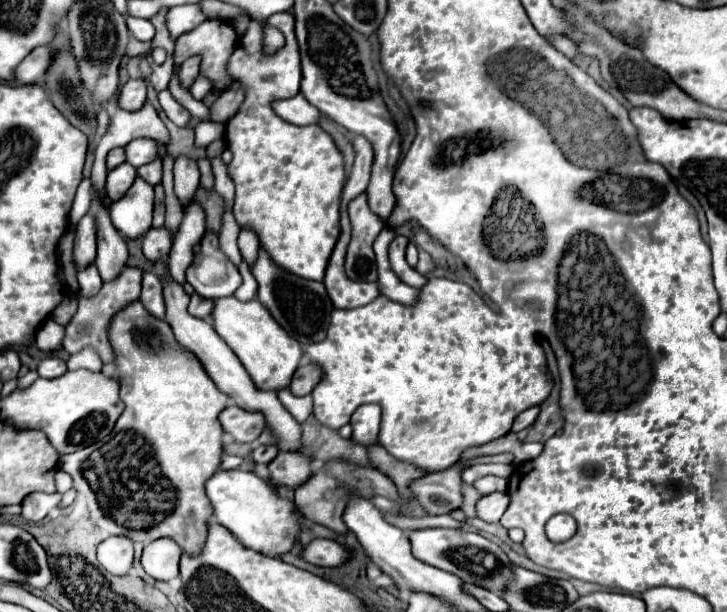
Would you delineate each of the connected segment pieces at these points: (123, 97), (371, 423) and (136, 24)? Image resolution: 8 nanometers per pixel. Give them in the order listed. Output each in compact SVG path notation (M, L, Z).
M128 80L118 92L118 106L122 110L138 110L146 100L146 82L144 80Z
M366 404L352 414L352 440L362 446L378 444L380 432L380 408L374 404Z
M128 16L128 18L126 18L126 24L128 24L130 34L132 34L134 38L142 40L142 42L152 40L152 38L154 38L154 34L156 34L156 30L154 30L154 26L152 26L152 22L150 22L150 20L130 18L130 16Z

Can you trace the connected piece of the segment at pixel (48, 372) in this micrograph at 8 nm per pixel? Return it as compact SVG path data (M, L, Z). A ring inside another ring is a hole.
M44 358L38 366L40 378L58 378L66 374L66 362L60 358Z

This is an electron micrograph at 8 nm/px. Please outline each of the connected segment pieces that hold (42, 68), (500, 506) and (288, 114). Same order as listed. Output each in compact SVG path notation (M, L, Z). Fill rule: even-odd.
M40 46L34 48L16 68L16 80L20 84L30 84L34 80L42 78L42 72L46 72L46 64L50 64L50 48L48 46Z
M506 492L489 494L476 502L476 514L478 514L478 518L482 518L486 522L496 522L496 520L500 520L502 512L506 510L506 504L508 504Z
M302 94L288 100L274 100L270 106L282 120L296 126L310 126L320 122L320 112L312 104L308 104Z

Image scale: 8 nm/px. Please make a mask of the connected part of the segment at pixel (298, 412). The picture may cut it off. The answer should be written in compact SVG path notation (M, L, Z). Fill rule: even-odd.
M302 396L298 400L282 400L282 404L286 406L286 410L300 422L304 424L310 416L312 416L312 410L314 410L314 404L312 404L312 396Z

